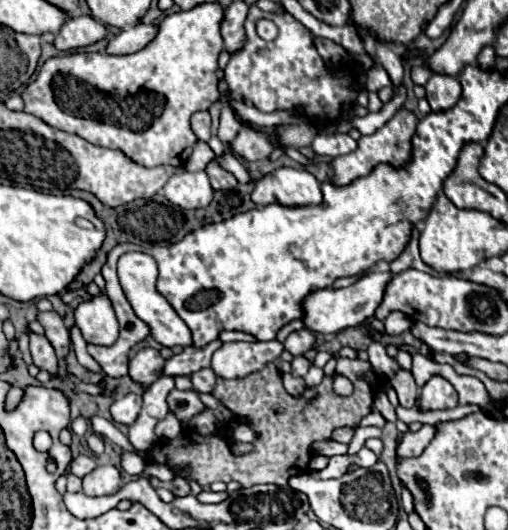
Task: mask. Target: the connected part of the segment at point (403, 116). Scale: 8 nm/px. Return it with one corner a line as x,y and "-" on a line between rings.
401,108
383,128
379,128
375,134
371,136
361,136
357,140
357,150
345,154
345,156
337,156
329,162
329,178
335,186
347,186
351,184
353,180
361,178
361,176
367,176
377,164
389,164
389,166
395,166
395,168
401,168
405,166
409,160
411,160
411,138
415,134
415,128
417,128
417,118

